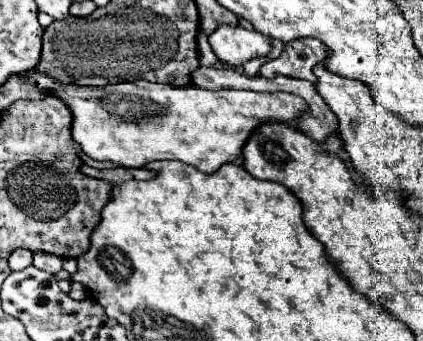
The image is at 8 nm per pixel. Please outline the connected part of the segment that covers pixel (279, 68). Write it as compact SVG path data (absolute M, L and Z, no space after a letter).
M300 38L296 42L288 42L282 54L274 60L268 60L258 74L264 78L274 78L274 74L282 74L316 84L318 78L314 76L314 66L324 64L324 60L326 46L322 46L322 42L318 42L316 38Z

